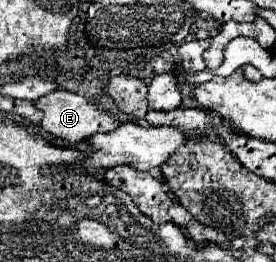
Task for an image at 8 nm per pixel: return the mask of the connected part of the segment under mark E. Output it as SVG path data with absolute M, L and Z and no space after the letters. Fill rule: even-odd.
M52 91L44 97L40 97L38 101L34 101L36 109L40 109L44 113L42 117L42 129L58 139L66 139L70 143L82 141L86 139L86 135L94 135L94 133L106 133L106 131L114 131L114 127L118 127L120 123L108 115L104 109L98 109L96 103L90 103L86 97L70 93L70 91Z

